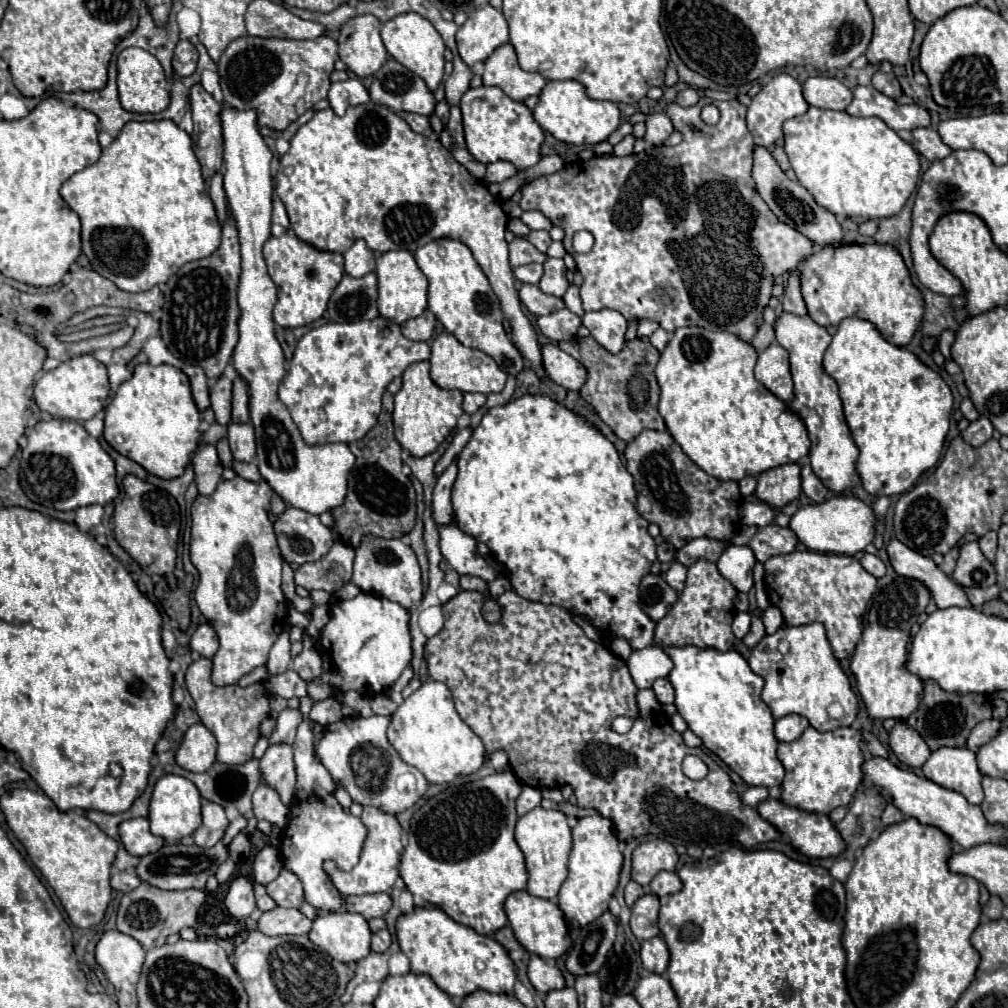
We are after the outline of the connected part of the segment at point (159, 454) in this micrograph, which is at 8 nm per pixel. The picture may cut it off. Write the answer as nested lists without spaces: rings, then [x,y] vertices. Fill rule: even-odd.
[[[138,364],[134,368],[134,374],[130,380],[126,380],[114,394],[114,398],[104,408],[104,438],[106,442],[120,452],[122,456],[128,456],[130,460],[138,462],[142,468],[146,468],[150,474],[160,478],[178,478],[186,464],[190,462],[190,454],[198,448],[200,440],[200,412],[192,400],[190,382],[186,374],[174,366],[160,364]]]

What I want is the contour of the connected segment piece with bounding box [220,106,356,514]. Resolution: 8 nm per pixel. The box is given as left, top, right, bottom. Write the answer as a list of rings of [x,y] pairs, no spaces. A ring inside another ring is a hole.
[[[224,106],[220,110],[220,120],[224,138],[224,192],[230,216],[236,222],[242,254],[242,272],[238,282],[240,338],[232,354],[232,364],[238,376],[242,376],[248,386],[250,422],[256,432],[258,448],[258,470],[286,504],[306,510],[310,514],[322,514],[336,506],[342,506],[346,496],[346,478],[356,458],[350,452],[348,444],[342,442],[330,442],[320,446],[306,444],[300,436],[300,430],[292,422],[288,408],[278,398],[278,384],[286,376],[284,352],[280,342],[276,340],[272,320],[272,308],[278,302],[278,296],[276,286],[266,272],[266,262],[262,258],[262,246],[270,238],[274,192],[270,174],[272,152],[258,132],[256,110],[234,110],[230,106]]]

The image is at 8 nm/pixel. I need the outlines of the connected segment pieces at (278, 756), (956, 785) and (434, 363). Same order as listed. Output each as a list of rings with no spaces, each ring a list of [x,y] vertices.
[[[274,744],[266,750],[266,754],[260,758],[260,774],[262,784],[274,788],[284,806],[290,806],[294,802],[294,790],[296,790],[296,768],[292,760],[292,746],[288,744]]]
[[[938,748],[922,766],[922,772],[934,784],[960,792],[968,804],[982,804],[984,800],[976,754],[968,748]]]
[[[442,332],[440,336],[434,338],[432,348],[430,348],[430,378],[434,380],[436,386],[446,388],[446,390],[462,390],[462,392],[502,392],[506,384],[506,374],[498,368],[498,364],[486,356],[480,350],[462,346],[452,334]]]

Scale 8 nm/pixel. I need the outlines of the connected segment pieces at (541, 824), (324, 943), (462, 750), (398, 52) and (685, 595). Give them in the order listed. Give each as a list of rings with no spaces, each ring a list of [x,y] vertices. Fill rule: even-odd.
[[[534,808],[532,812],[518,818],[516,842],[524,854],[528,870],[526,892],[544,900],[556,900],[562,882],[568,876],[568,854],[572,850],[572,834],[566,816],[560,810]]]
[[[326,912],[318,914],[308,938],[330,958],[350,964],[370,954],[370,928],[360,914]]]
[[[428,680],[414,694],[410,694],[392,714],[388,726],[388,740],[398,750],[406,764],[416,766],[432,784],[452,782],[468,776],[484,766],[482,740],[458,716],[452,694],[444,682]]]
[[[408,12],[408,14],[400,14],[388,22],[382,24],[382,40],[384,46],[388,50],[388,54],[400,62],[404,68],[408,68],[410,72],[418,74],[430,92],[436,92],[438,84],[444,78],[444,42],[438,34],[438,30],[420,14]]]
[[[694,562],[688,568],[686,586],[678,596],[678,602],[668,610],[668,614],[656,626],[656,642],[664,646],[682,646],[694,644],[700,648],[730,650],[734,644],[732,618],[736,614],[734,596],[736,588],[720,576],[716,564],[712,562]]]

